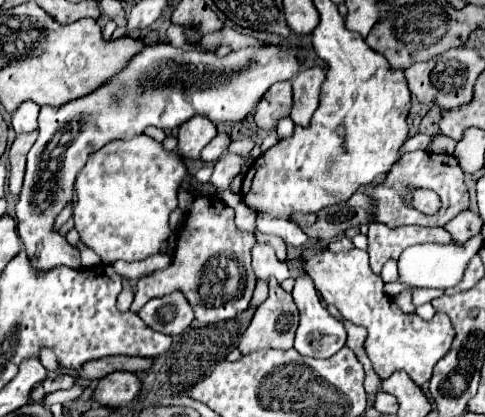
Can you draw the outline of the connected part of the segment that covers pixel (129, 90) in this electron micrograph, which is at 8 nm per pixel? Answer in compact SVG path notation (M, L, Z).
M158 44L144 48L118 76L110 80L110 84L98 88L98 92L66 102L58 108L42 106L38 116L40 134L36 144L28 152L26 178L20 192L20 200L16 204L18 232L32 264L38 270L46 270L58 264L80 268L80 250L68 244L66 238L56 236L52 232L52 224L54 224L54 216L58 216L58 208L62 208L62 204L66 204L66 200L70 200L70 196L74 194L74 178L84 168L88 154L96 152L110 140L134 138L148 126L160 126L164 130L172 130L196 114L204 114L212 122L242 120L252 112L254 104L262 98L262 92L266 92L266 88L270 88L274 82L290 80L300 70L300 62L296 54L298 52L294 48L288 48L286 44L270 44L268 48L258 48L258 50L244 48L238 52L230 52L224 58L218 58L216 54L186 52L170 44Z

